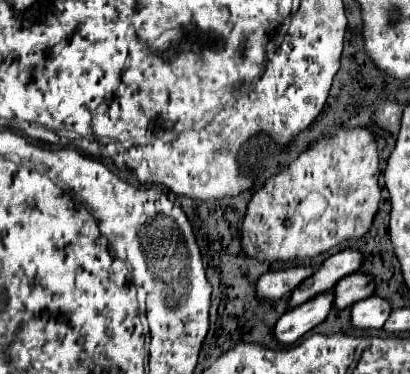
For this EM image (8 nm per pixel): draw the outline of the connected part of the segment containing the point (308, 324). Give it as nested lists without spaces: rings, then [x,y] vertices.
[[[333,290],[317,294],[315,298],[307,300],[285,312],[275,326],[275,336],[281,344],[295,344],[301,336],[321,324],[333,308]]]

